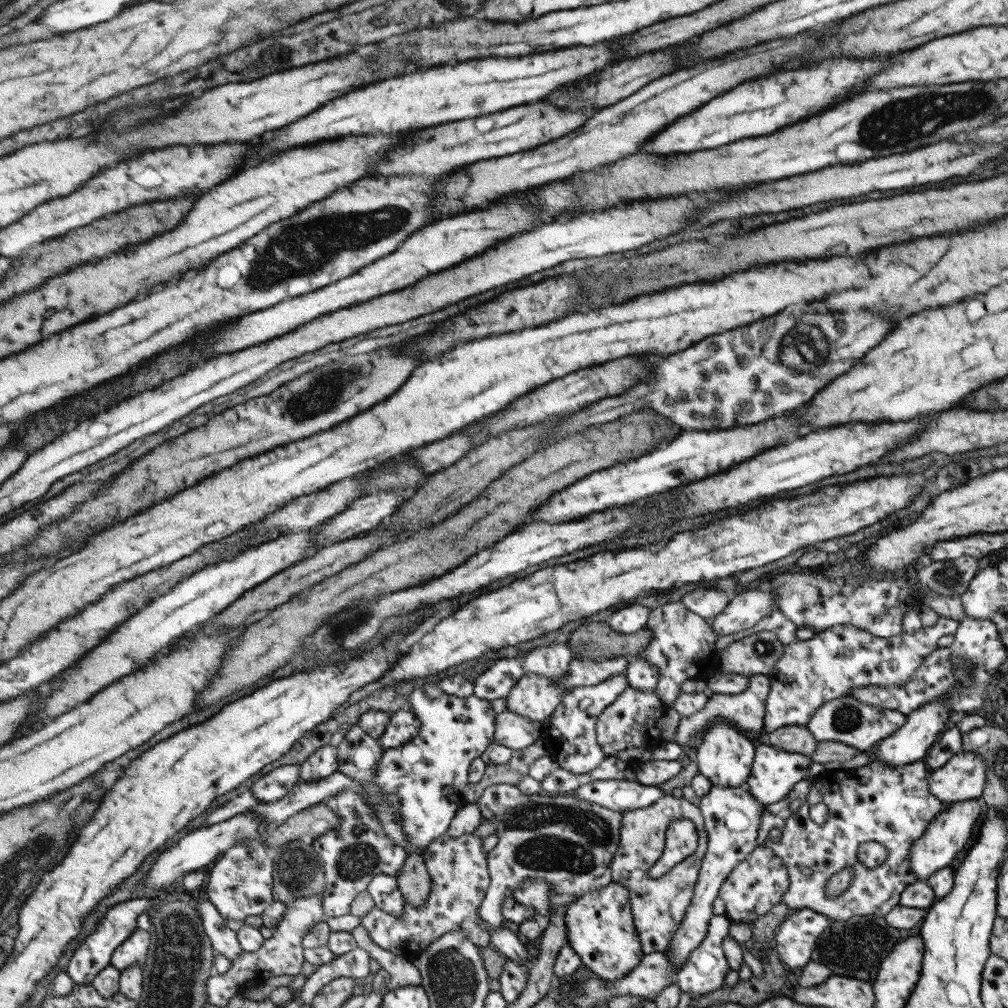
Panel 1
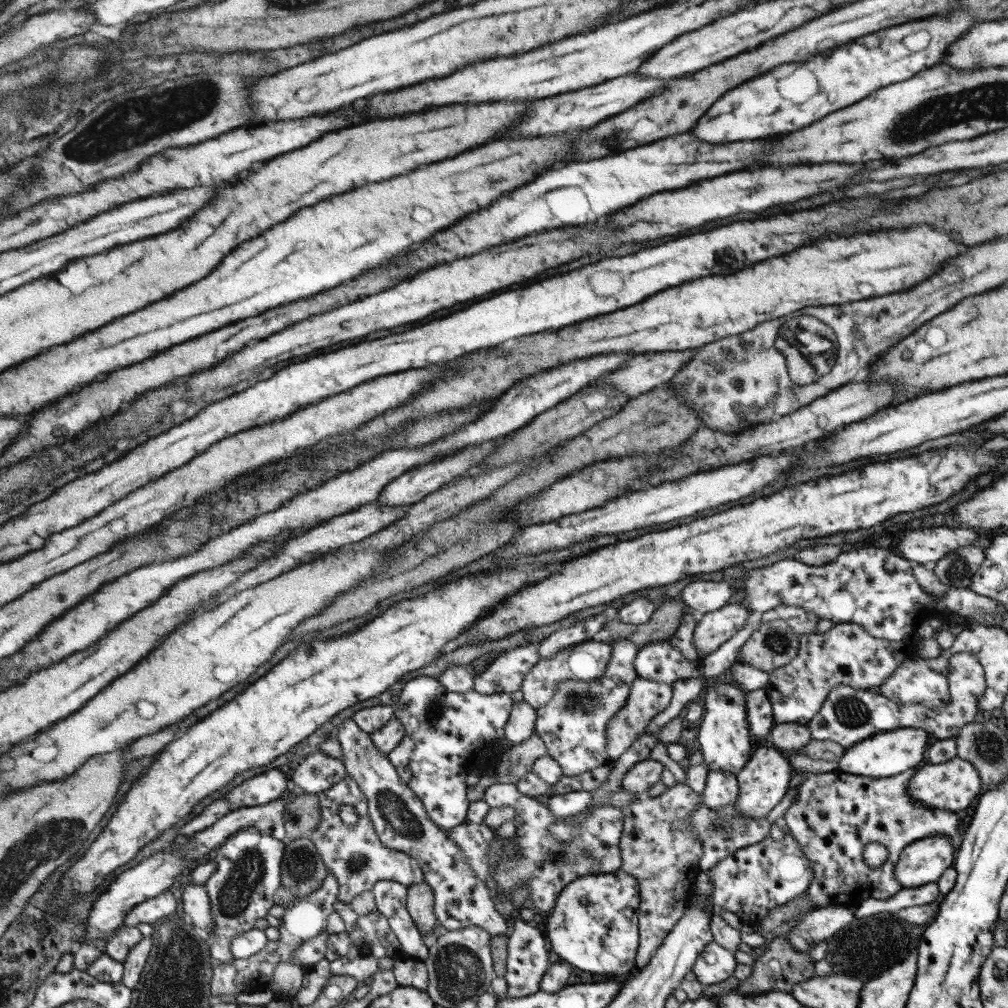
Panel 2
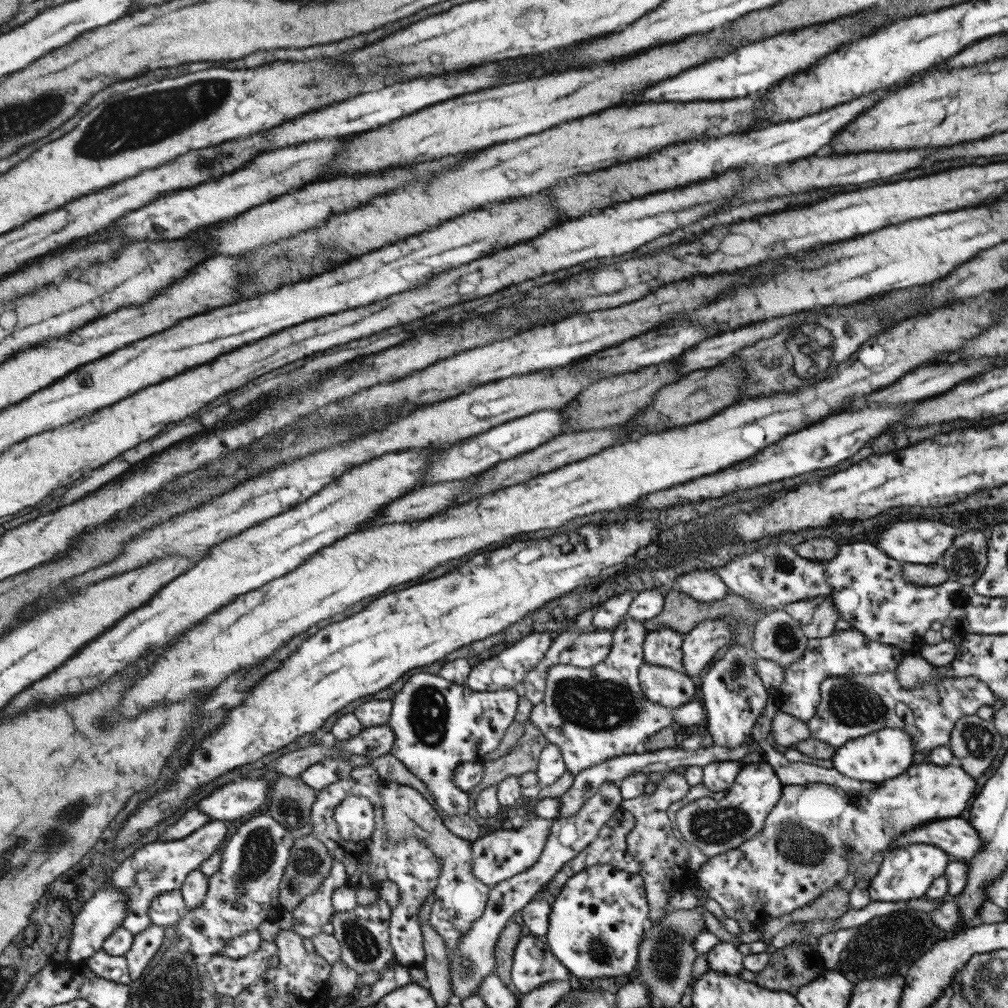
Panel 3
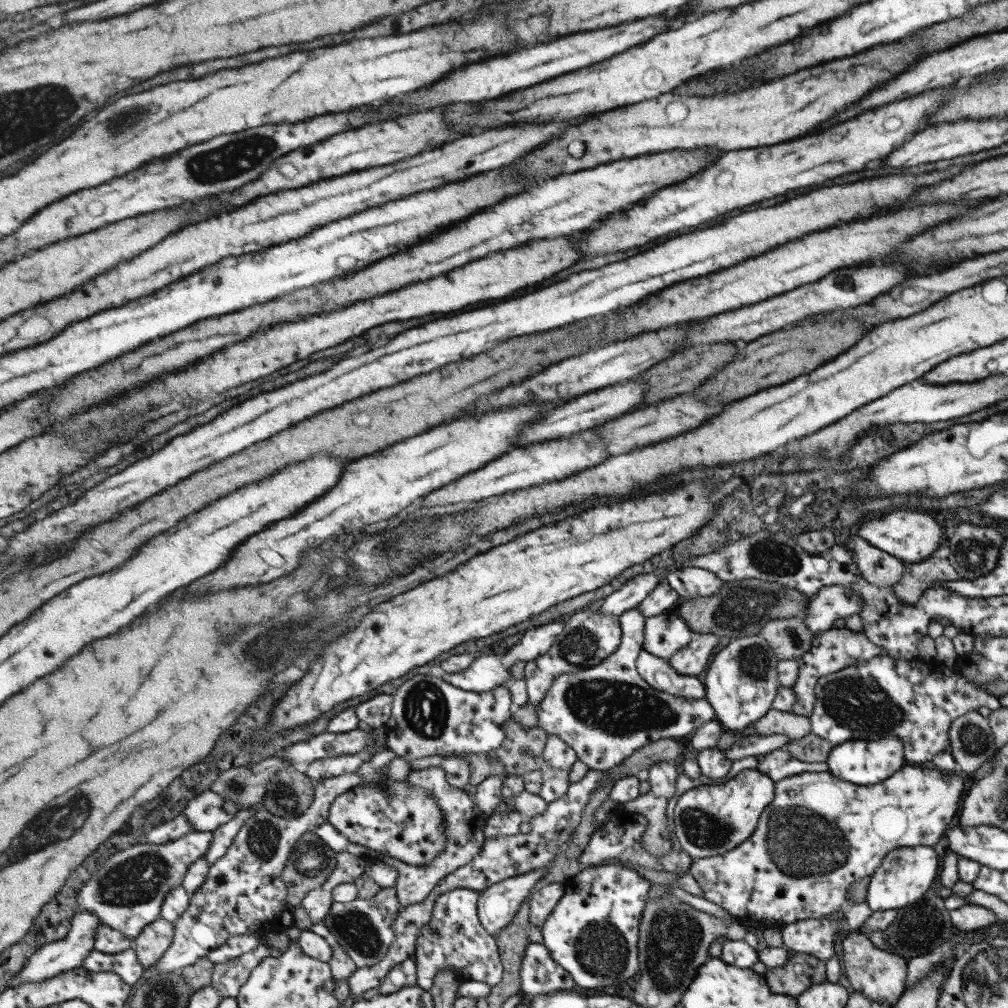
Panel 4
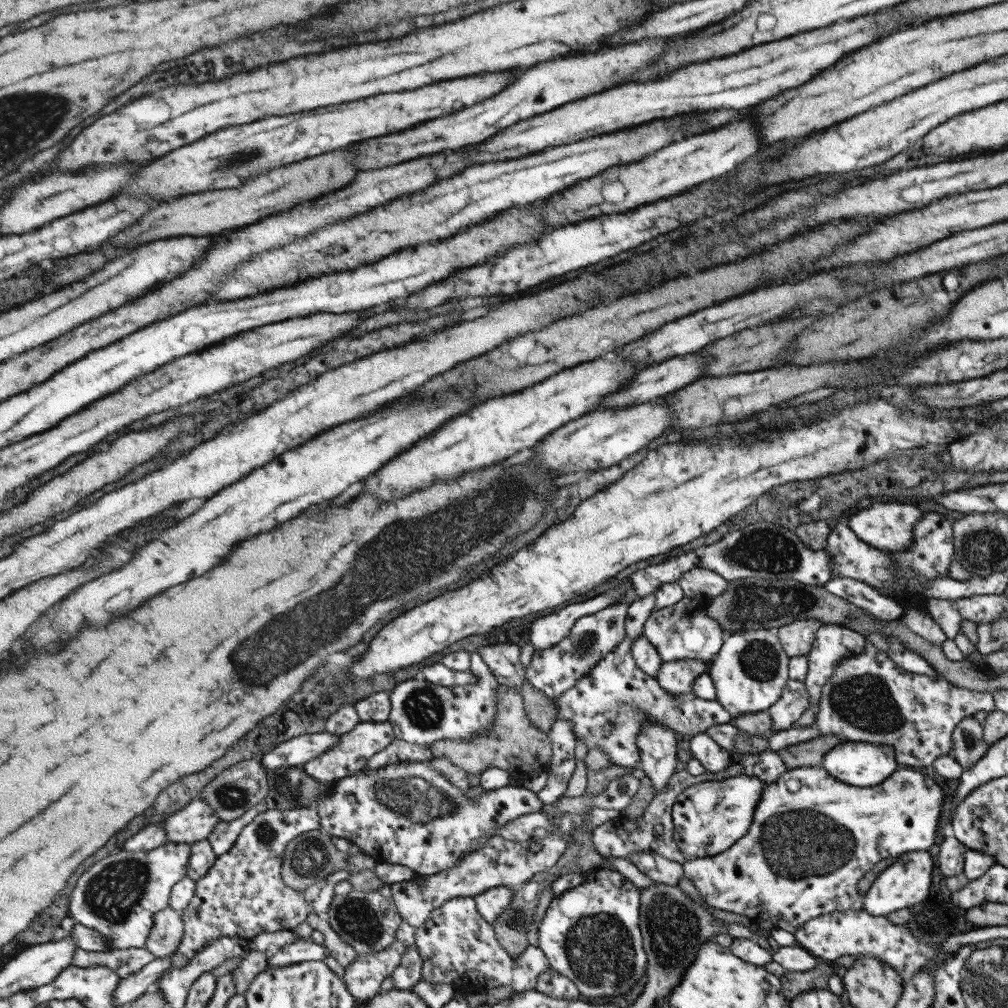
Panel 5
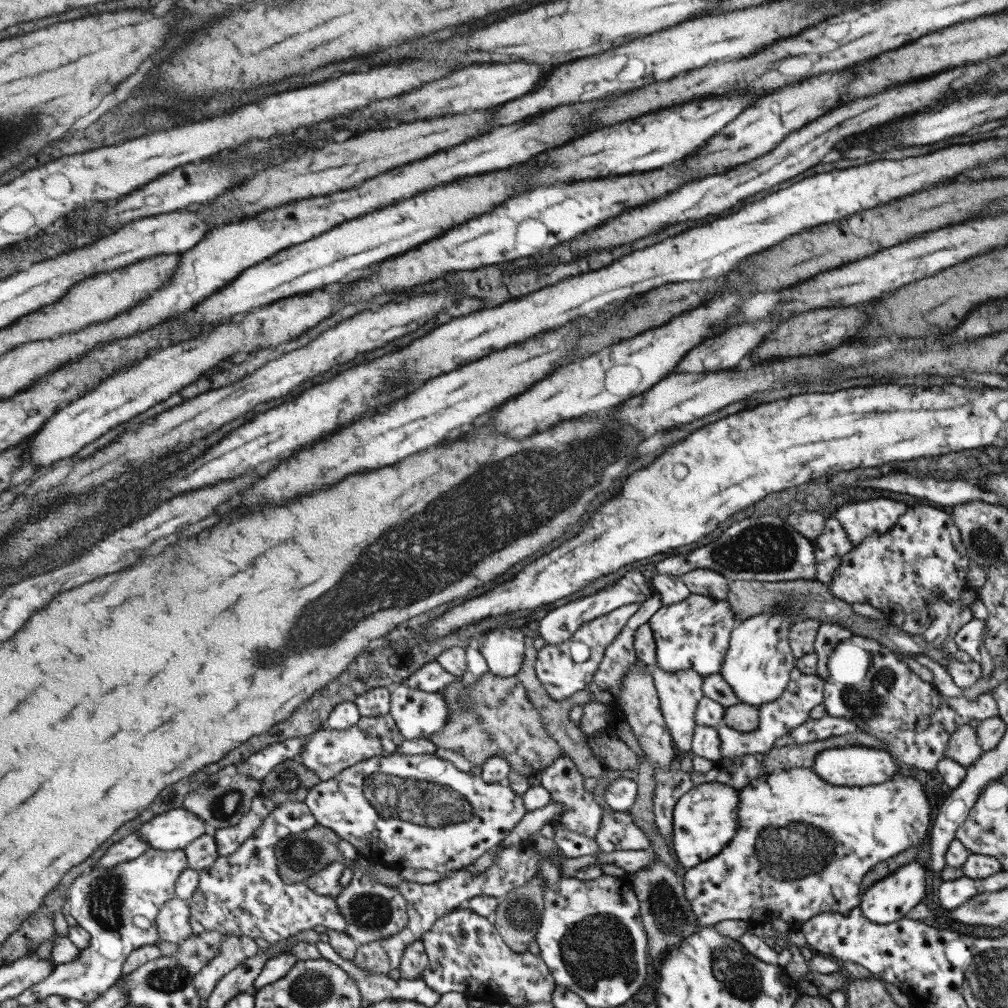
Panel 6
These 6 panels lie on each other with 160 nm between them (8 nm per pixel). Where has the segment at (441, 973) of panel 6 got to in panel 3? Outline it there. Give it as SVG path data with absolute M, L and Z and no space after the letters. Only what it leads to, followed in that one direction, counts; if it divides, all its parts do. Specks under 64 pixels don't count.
M380 780L379 795L383 799L384 821L388 840L392 844L401 844L408 836L414 840L426 842L432 856L439 861L441 872L437 876L434 898L430 904L428 916L433 930L444 940L447 950L456 950L456 944L471 928L472 922L481 916L485 908L491 886L473 878L471 874L470 842L453 835L443 825L439 815L431 808L429 802L412 787L403 786L396 781Z

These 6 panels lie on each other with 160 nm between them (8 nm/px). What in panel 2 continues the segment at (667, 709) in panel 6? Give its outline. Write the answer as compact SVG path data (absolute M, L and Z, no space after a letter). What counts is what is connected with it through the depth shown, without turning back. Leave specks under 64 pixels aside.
M726 603L713 612L698 616L692 632L692 644L699 656L717 650L734 632L741 630L749 618L749 613L745 604Z

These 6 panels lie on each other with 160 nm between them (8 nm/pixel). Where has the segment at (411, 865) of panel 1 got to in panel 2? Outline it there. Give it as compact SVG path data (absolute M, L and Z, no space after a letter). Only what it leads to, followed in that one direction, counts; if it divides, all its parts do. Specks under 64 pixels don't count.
M425 882L406 888L406 909L421 934L429 934L436 923L432 890Z

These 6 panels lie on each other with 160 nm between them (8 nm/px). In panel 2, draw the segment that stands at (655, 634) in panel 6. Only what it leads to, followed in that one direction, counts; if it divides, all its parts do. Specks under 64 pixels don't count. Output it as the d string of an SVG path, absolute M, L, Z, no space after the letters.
M656 640L639 647L633 666L637 677L663 684L702 676L701 666L691 664L666 640Z

